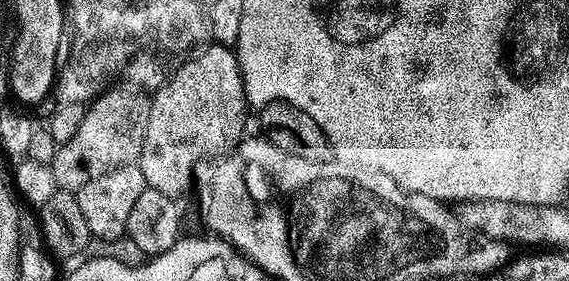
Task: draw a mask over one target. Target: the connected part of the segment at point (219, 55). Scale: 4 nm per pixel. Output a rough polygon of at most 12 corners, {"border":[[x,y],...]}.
{"border":[[211,44],[153,93],[136,162],[181,197],[247,135],[233,47]]}

